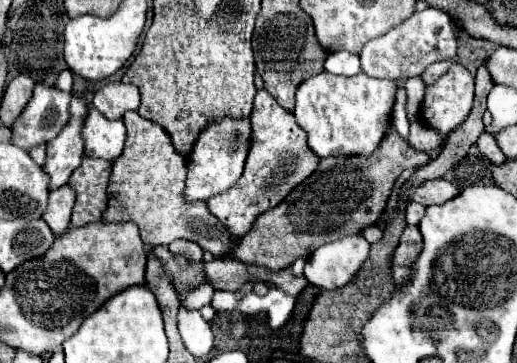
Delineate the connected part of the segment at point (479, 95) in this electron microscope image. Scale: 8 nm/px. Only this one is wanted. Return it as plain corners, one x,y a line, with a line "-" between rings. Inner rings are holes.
478,67
476,73
476,97
474,97
474,107
468,115
468,119
454,131
446,141
436,159
432,159
428,165
416,169
412,177
408,179
408,185
422,185
430,179
442,179
450,167
454,167
466,153
468,149
476,143
478,135
484,131
482,123
482,113
486,111
486,95
492,89
492,79
486,71
486,67

